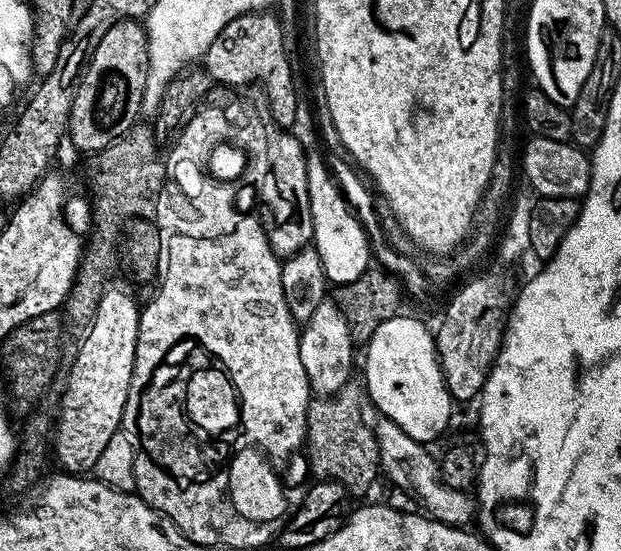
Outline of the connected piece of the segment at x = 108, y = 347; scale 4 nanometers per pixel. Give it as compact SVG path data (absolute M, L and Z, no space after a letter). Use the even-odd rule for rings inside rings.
M109 284L102 299L92 311L93 323L89 335L77 350L77 359L68 367L69 383L62 398L55 433L51 438L51 450L62 471L74 476L92 471L95 460L107 448L107 440L122 429L121 417L131 388L131 376L135 364L137 333L141 323L139 302L129 290Z

